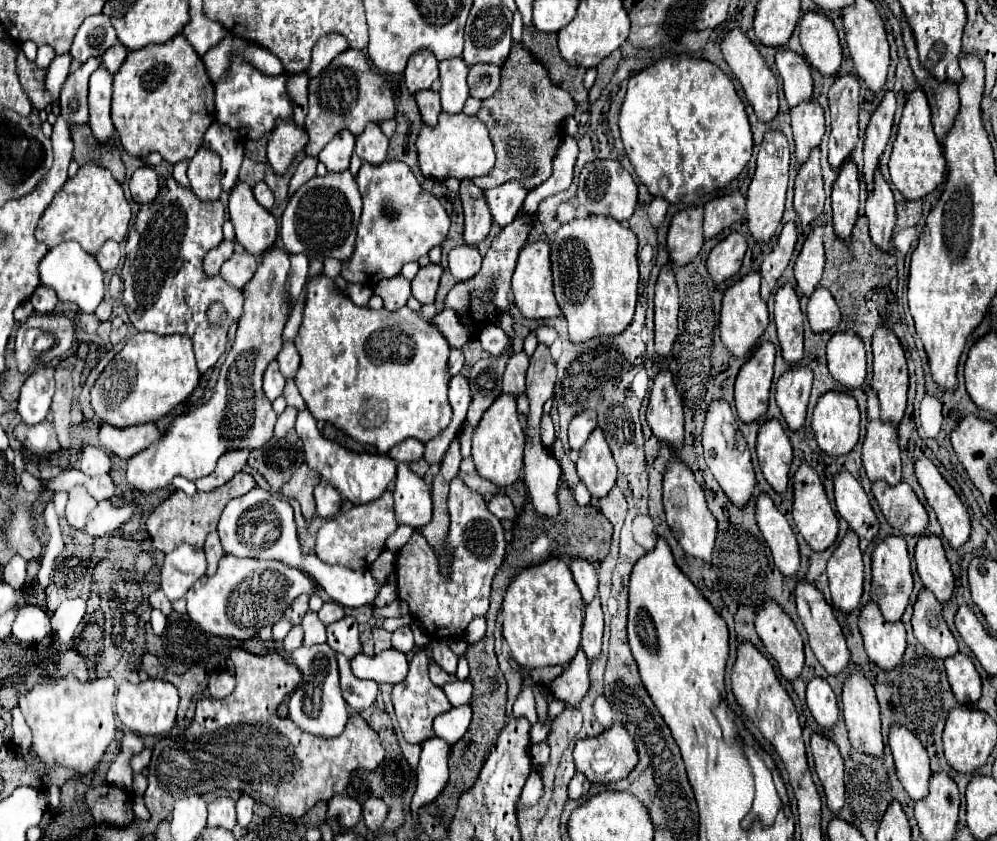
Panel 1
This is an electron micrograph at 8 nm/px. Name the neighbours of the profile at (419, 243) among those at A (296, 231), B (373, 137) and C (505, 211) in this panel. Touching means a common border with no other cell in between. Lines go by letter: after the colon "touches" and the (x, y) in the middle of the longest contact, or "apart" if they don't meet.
A: touches (359, 219)
B: touches (373, 164)
C: apart

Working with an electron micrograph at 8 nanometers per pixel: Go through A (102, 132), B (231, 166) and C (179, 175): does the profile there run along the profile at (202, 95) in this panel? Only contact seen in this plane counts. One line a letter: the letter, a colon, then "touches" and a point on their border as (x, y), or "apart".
A: touches (110, 106)
B: touches (206, 131)
C: touches (180, 161)

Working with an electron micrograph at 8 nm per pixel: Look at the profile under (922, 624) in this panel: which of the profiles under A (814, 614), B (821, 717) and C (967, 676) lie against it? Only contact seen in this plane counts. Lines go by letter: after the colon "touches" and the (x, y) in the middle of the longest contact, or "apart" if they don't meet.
A: apart
B: apart
C: touches (950, 655)

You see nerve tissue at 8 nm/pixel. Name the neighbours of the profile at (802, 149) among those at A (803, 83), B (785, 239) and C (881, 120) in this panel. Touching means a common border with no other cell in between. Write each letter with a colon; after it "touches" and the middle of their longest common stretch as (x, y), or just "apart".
A: touches (801, 101)
B: apart
C: apart

